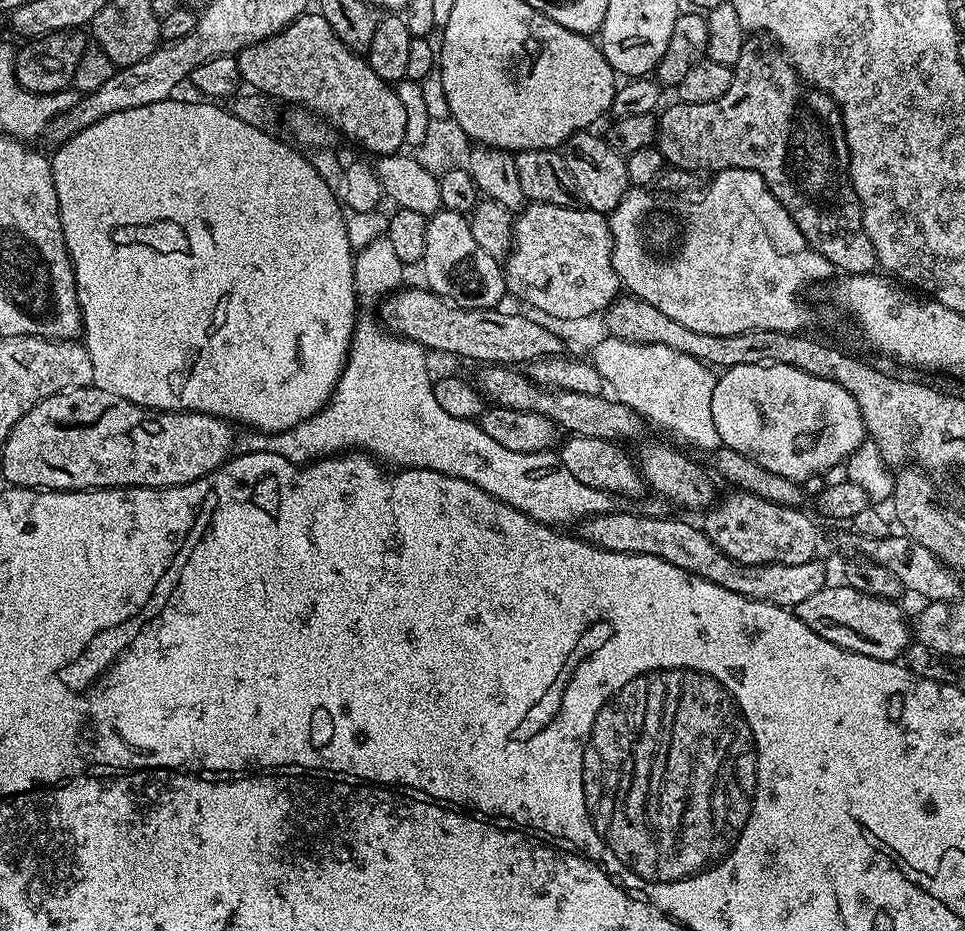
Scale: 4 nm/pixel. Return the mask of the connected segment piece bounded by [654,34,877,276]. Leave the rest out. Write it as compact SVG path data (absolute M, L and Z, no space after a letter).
M752 34L745 39L742 46L742 58L738 58L738 62L734 66L732 85L730 90L726 90L726 94L722 94L722 98L718 98L714 102L702 102L701 104L673 102L668 109L665 107L658 116L655 147L659 148L665 161L671 167L681 168L683 172L697 171L701 174L715 174L724 171L726 168L749 168L754 170L767 182L768 189L771 190L774 198L778 198L780 205L790 214L790 218L796 223L798 230L806 238L806 242L811 248L818 250L818 254L822 254L822 258L829 260L833 269L840 271L841 268L841 273L850 276L861 276L867 272L872 272L877 267L876 251L864 229L864 209L860 207L860 199L852 189L852 182L848 174L848 143L844 137L844 117L841 116L840 109L836 107L836 101L831 96L827 96L825 92L820 92L817 88L807 84L803 84L802 90L798 90L796 88L798 82L794 82L794 78L792 78L796 73L793 66L786 66L786 62L782 62L782 59L768 60L768 64L766 64L766 60L764 60L764 39L765 37L760 34Z

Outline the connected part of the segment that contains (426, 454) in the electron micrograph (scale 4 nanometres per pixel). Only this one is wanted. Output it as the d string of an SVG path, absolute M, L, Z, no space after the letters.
M357 327L352 336L352 348L348 351L348 363L332 392L332 398L324 409L294 426L281 432L258 432L244 430L232 443L233 453L237 456L269 452L286 458L297 466L310 464L325 456L334 456L345 450L363 450L367 455L388 466L401 468L429 468L454 478L462 478L466 482L474 482L486 494L514 506L514 510L522 510L530 518L549 526L575 525L590 516L606 514L613 511L613 497L597 488L588 488L580 484L562 466L559 455L555 451L519 452L506 450L499 442L480 428L476 420L454 418L454 414L446 414L442 406L438 406L438 398L434 398L434 376L428 373L426 349L413 340L403 339L391 331L380 328Z

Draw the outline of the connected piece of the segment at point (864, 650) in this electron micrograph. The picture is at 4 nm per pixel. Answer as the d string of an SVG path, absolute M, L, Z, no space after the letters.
M843 582L837 584L837 588L825 586L818 590L818 594L798 602L794 609L798 619L806 622L818 638L826 638L826 642L834 642L834 646L842 646L870 658L899 661L910 643L910 620L904 617L903 610L899 608L901 605L883 596L862 594L862 590L854 590Z

